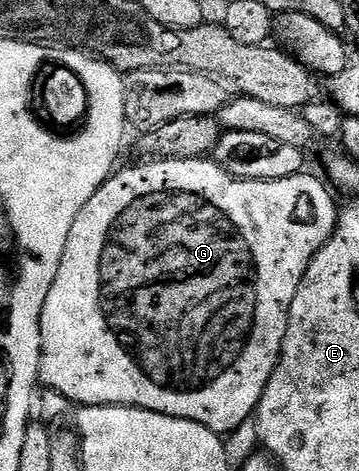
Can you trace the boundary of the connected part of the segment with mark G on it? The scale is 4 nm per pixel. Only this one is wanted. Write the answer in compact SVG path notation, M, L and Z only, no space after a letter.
M209 157L189 158L188 160L167 158L155 161L151 166L154 166L151 170L146 166L130 166L127 170L119 169L111 174L110 179L96 192L96 196L92 196L92 200L88 200L88 204L84 204L80 216L76 216L76 224L72 224L72 232L68 232L68 244L64 248L64 256L60 260L60 268L56 272L56 280L48 292L48 300L44 300L42 319L40 320L42 355L40 356L38 381L43 387L47 386L45 388L47 391L61 394L67 403L78 402L77 405L79 407L134 406L138 410L151 410L157 414L167 414L173 418L186 418L190 422L195 422L204 428L208 428L213 434L227 436L226 434L232 433L233 430L240 429L249 418L251 421L255 417L260 400L264 396L264 388L268 384L272 372L278 367L278 359L282 357L282 345L284 344L286 329L288 328L288 312L292 308L292 300L296 300L296 292L300 288L300 280L304 280L304 272L308 272L308 264L314 259L316 252L320 252L322 245L334 235L334 230L338 226L340 206L339 203L334 203L333 196L335 197L335 195L332 193L331 187L321 177L319 177L320 179L313 178L310 172L288 176L284 180L266 182L262 178L233 178L223 166L219 166L217 162Z

